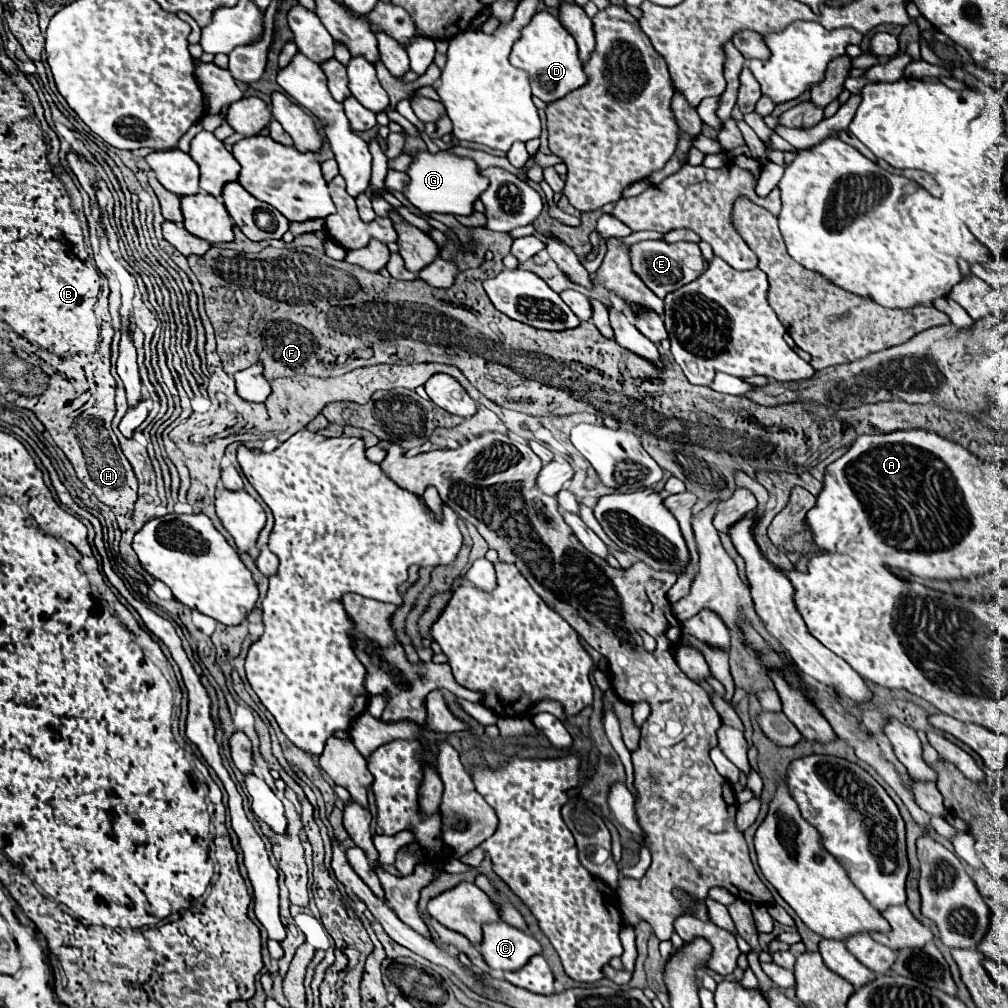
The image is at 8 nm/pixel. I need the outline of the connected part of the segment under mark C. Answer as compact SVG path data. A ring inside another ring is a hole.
M497 922L483 926L483 940L479 944L479 952L489 964L489 968L507 972L523 968L531 956L541 954L541 944L533 936L505 922Z

